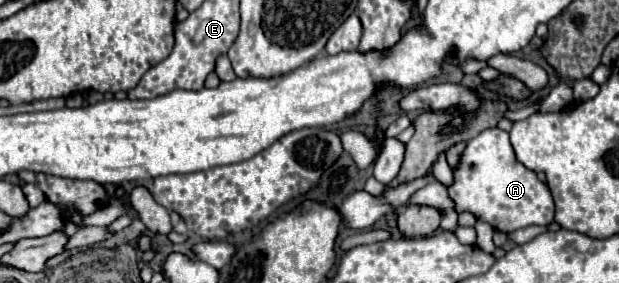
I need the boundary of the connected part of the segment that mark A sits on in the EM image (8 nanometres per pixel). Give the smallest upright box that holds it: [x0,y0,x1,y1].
[448,128,554,234]

